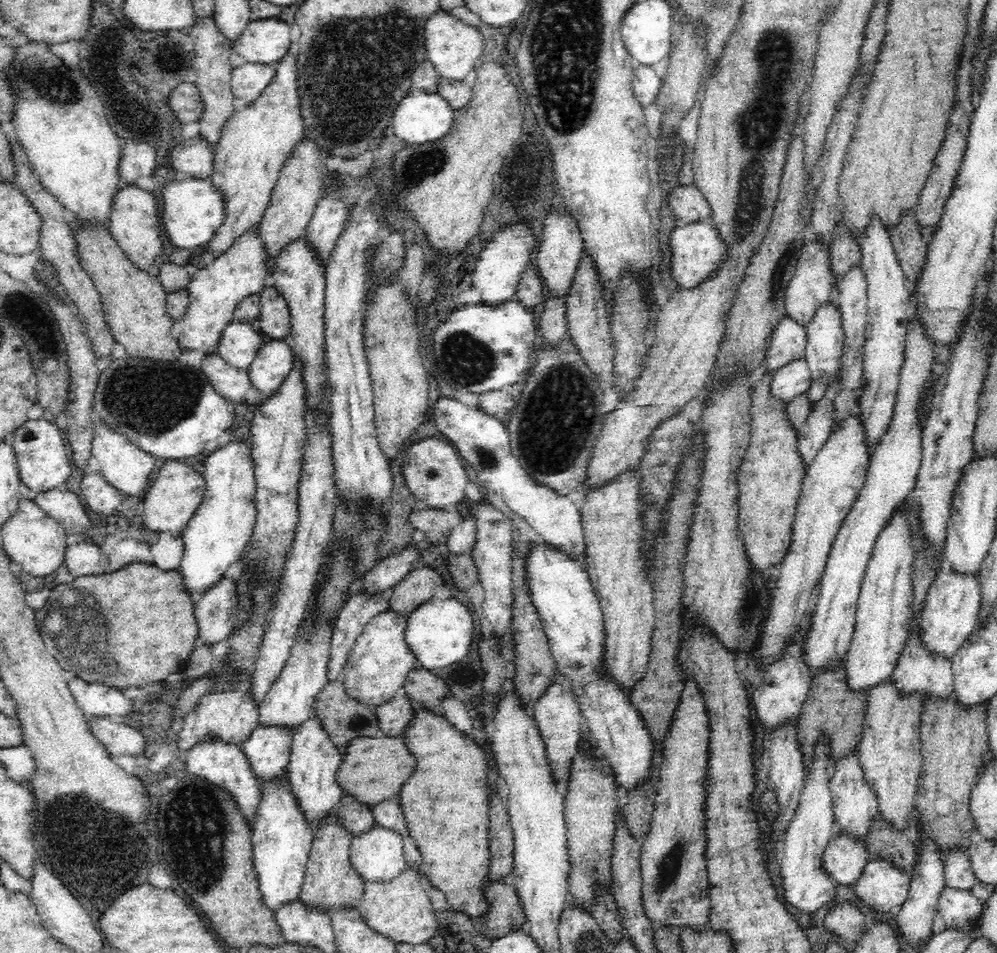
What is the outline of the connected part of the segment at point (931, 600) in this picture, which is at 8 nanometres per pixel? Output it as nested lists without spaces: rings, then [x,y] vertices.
[[[945,564],[938,572],[923,610],[923,644],[934,654],[952,658],[970,632],[978,626],[981,607],[981,582],[979,572],[956,572]]]

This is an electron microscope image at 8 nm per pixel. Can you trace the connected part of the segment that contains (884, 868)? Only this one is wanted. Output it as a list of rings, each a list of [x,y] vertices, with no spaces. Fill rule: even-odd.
[[[879,856],[866,863],[863,874],[855,883],[855,896],[863,906],[879,914],[897,912],[909,892],[911,877],[899,866]]]

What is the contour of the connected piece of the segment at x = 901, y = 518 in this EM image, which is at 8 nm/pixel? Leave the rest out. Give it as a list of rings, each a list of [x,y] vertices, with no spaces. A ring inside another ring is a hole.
[[[904,504],[888,521],[886,528],[879,534],[872,558],[864,573],[863,585],[857,604],[855,629],[851,645],[845,653],[847,681],[852,690],[870,690],[878,682],[893,675],[900,650],[908,636],[908,618],[912,616],[912,558],[910,529],[906,523]]]

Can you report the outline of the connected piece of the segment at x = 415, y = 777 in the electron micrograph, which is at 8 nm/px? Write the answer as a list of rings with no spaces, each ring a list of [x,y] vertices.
[[[418,666],[407,674],[407,681],[403,684],[406,694],[416,703],[415,715],[407,724],[402,734],[410,753],[416,757],[418,766],[408,778],[408,782],[398,794],[402,811],[409,828],[409,836],[415,840],[421,852],[422,865],[419,873],[428,878],[430,884],[444,893],[447,909],[464,912],[472,919],[483,917],[490,906],[484,896],[485,884],[488,878],[490,860],[490,827],[488,812],[489,785],[487,773],[489,769],[486,752],[468,736],[468,734],[452,726],[443,716],[443,700],[456,695],[450,692],[446,682],[438,676],[436,671],[426,670]]]

